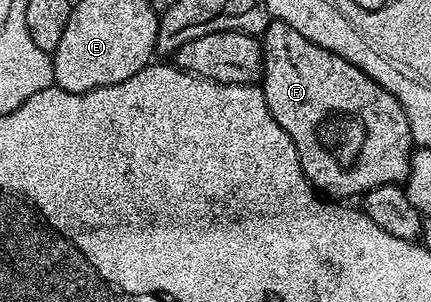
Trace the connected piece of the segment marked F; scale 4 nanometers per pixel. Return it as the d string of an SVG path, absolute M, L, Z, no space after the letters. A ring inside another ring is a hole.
M272 20L267 25L267 29L264 30L261 37L261 43L263 45L261 87L265 94L265 102L269 106L273 118L277 118L281 130L285 130L285 134L289 134L293 146L297 146L297 158L301 162L301 170L315 189L327 198L347 198L343 196L356 195L355 197L358 197L360 194L373 190L377 186L385 186L386 184L402 185L406 181L411 169L411 154L413 151L409 118L405 118L405 110L401 106L401 102L393 94L389 94L389 90L385 90L380 84L373 82L373 78L369 78L360 68L353 66L353 62L349 62L313 42L309 42L304 36L297 34L297 30L293 30L293 26L289 26L280 20Z

